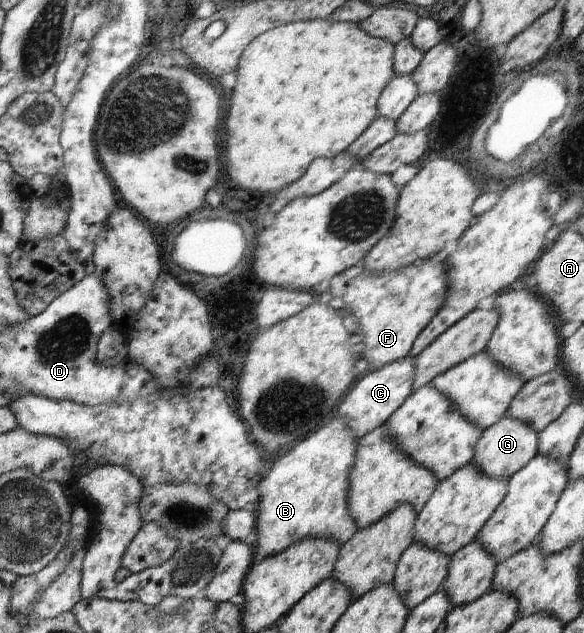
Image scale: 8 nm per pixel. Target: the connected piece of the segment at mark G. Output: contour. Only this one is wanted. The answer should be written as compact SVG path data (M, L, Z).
M503 416L499 422L480 434L470 463L485 476L494 479L509 479L537 455L538 444L538 433L531 425L513 419L511 416Z

